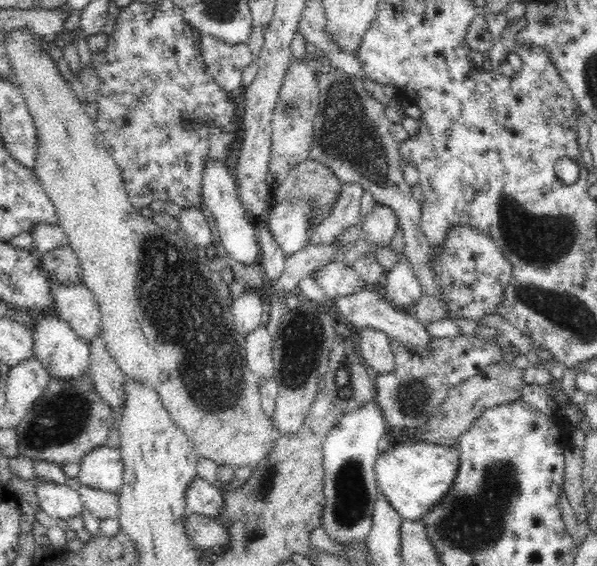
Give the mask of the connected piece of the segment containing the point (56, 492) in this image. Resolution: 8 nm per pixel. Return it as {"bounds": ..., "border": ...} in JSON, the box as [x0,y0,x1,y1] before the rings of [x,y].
{"bounds":[33,481,85,521],"border":[[[42,481],[33,485],[39,506],[54,520],[69,521],[71,518],[81,516],[85,510],[76,488]]]}

